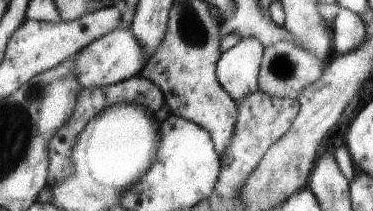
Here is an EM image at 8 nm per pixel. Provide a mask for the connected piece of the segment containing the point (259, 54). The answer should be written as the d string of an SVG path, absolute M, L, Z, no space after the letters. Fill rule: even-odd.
M255 38L240 40L222 53L217 64L218 82L234 102L240 103L259 91L264 53L265 46Z

